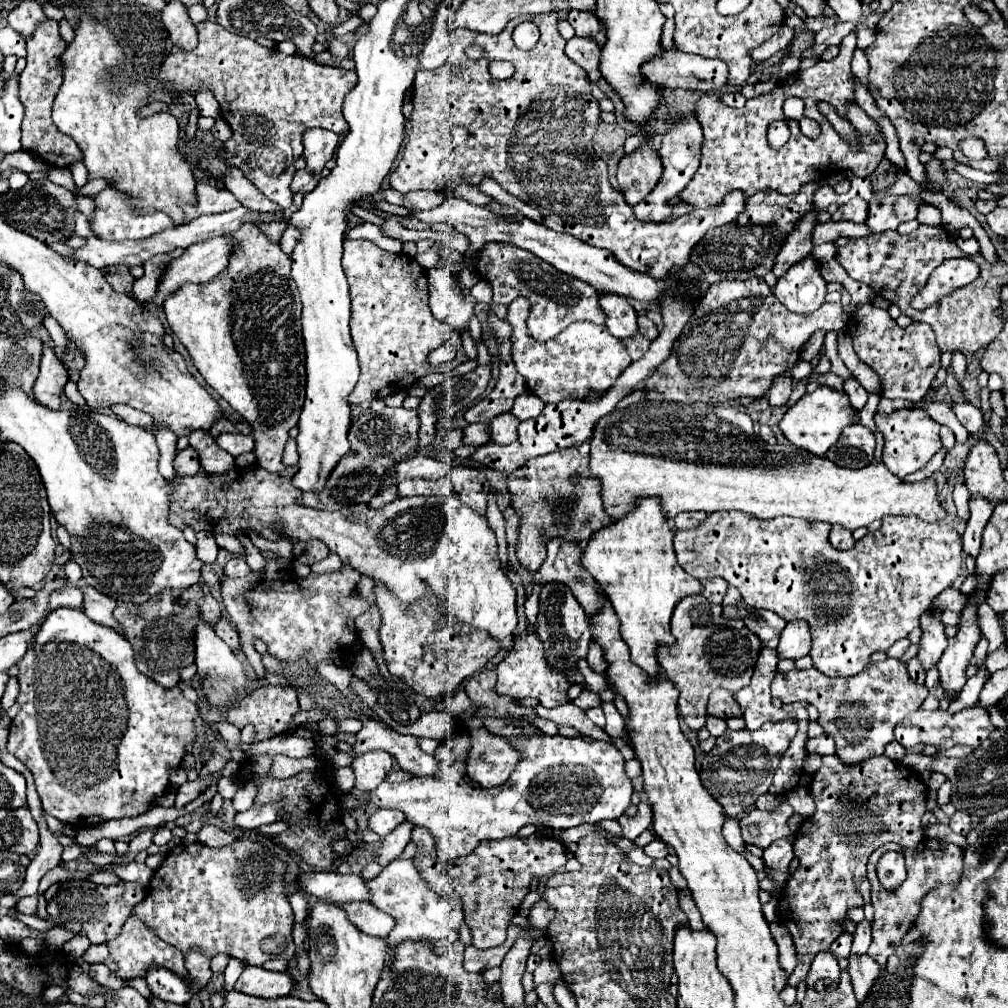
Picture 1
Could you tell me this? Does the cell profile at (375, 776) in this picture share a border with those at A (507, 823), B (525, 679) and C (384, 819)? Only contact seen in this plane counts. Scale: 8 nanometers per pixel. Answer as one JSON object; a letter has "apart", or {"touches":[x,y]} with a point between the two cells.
{"A":{"touches":[376,787]},"B":"apart","C":"apart"}

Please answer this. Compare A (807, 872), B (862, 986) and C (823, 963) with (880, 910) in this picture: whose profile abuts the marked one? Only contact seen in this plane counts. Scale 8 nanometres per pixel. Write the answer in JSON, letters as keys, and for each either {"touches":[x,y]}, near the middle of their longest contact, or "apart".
{"A":{"touches":[866,871]},"B":{"touches":[874,960]},"C":"apart"}

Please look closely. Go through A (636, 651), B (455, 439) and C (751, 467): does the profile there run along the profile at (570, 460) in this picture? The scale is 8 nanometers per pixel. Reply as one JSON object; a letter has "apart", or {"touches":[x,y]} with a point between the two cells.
{"A":{"touches":[597,531]},"B":"apart","C":{"touches":[601,496]}}

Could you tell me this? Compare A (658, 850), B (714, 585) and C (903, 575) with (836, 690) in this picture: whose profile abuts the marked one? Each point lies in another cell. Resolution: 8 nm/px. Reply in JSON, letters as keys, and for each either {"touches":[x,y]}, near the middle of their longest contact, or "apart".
{"A":"apart","B":"apart","C":{"touches":[840,676]}}

